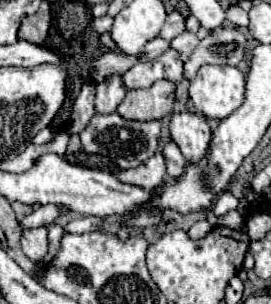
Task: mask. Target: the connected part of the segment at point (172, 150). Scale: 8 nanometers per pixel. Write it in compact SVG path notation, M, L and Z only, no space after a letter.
M171 141L163 147L163 155L167 159L167 173L169 179L179 179L185 173L187 167L187 159L183 159L183 153L179 151L179 147Z

